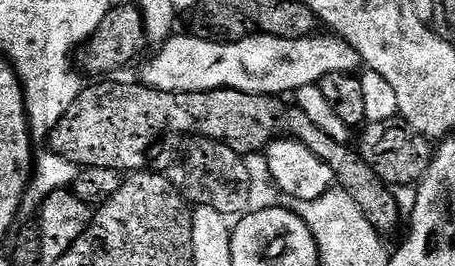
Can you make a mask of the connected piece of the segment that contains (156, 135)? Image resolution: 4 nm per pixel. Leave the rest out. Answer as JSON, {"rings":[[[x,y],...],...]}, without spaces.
{"rings":[[[101,79],[98,85],[82,88],[79,99],[59,119],[59,123],[51,130],[52,152],[58,153],[69,161],[74,161],[78,167],[115,168],[125,175],[132,175],[138,171],[169,171],[177,161],[177,152],[181,149],[185,137],[194,133],[197,139],[208,139],[219,145],[231,147],[240,157],[252,158],[252,153],[268,150],[270,143],[278,139],[298,141],[307,147],[335,174],[335,181],[359,203],[363,215],[377,228],[378,233],[390,235],[397,228],[402,228],[403,210],[397,201],[394,190],[379,177],[364,161],[361,154],[352,144],[336,142],[330,135],[321,131],[311,123],[307,115],[296,103],[290,103],[277,95],[259,95],[238,89],[212,89],[202,93],[172,93],[159,91],[144,83],[138,85],[120,85],[117,79]]]}

